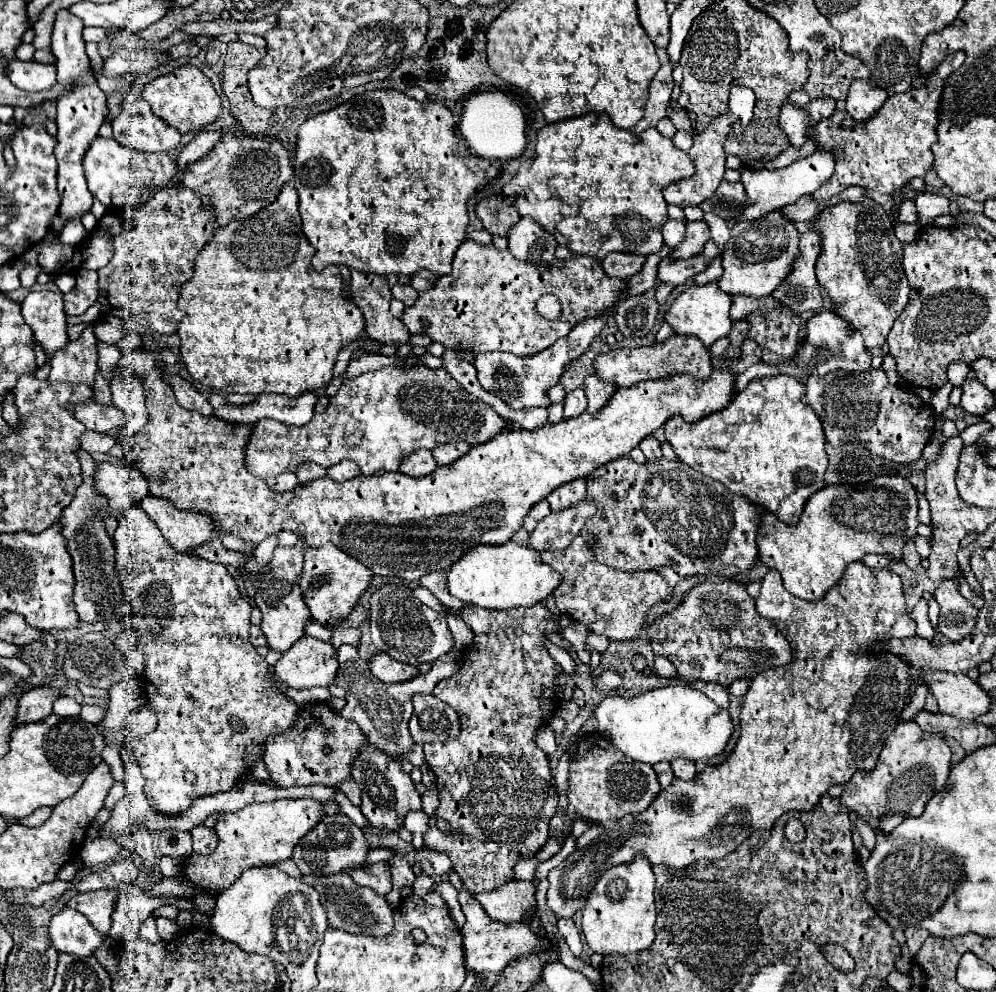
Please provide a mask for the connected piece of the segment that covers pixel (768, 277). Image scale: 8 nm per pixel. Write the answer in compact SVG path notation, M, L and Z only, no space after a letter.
M774 210L758 220L742 220L740 224L734 224L722 254L724 274L718 278L718 286L728 294L744 294L754 298L770 296L792 272L798 256L798 242L798 228L784 216L782 210Z

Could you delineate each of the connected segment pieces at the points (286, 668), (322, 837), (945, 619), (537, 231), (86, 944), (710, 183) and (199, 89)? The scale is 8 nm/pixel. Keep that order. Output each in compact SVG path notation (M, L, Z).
M300 638L274 666L282 684L304 690L312 686L330 686L338 670L336 648L316 638Z
M344 814L324 816L302 840L294 846L292 860L304 874L312 876L330 876L338 874L346 868L360 868L364 866L364 856L368 852L368 840L364 832Z
M944 580L936 588L934 598L940 604L940 634L950 642L960 642L962 638L966 638L976 626L978 608L974 608L966 598L960 596L954 580Z
M522 218L508 232L508 248L518 260L524 260L536 266L548 266L556 260L558 242L550 232L546 232L534 220Z
M62 908L52 916L48 924L50 940L56 950L88 956L102 944L102 936L80 912L72 908Z
M686 110L674 112L674 114L670 116L670 120L674 122L674 126L676 126L678 130L690 132L692 138L694 138L694 144L692 144L692 148L688 150L688 154L690 154L694 166L696 166L696 174L690 176L690 178L684 178L684 180L678 180L678 182L672 182L670 186L666 186L666 188L664 188L664 198L666 198L668 204L680 206L680 208L686 208L686 206L698 206L698 204L702 204L704 200L708 200L708 198L716 192L718 184L722 182L722 176L724 176L724 170L726 170L726 168L724 168L724 162L726 162L724 140L726 140L726 134L728 134L730 128L732 128L736 116L734 116L732 112L722 114L722 116L718 116L716 120L712 120L710 126L708 126L706 130L702 130L702 132L696 132L696 130L692 128L692 122L690 122Z
M192 64L180 66L180 68L172 70L170 74L158 76L152 82L148 82L144 86L142 98L150 104L150 108L156 116L160 116L166 124L178 128L182 134L192 132L192 130L202 130L204 126L216 122L222 112L220 96L212 88L210 78Z

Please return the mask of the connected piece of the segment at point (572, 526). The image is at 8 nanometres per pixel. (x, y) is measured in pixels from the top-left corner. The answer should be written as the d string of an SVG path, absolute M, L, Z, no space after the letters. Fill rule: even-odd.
M584 498L570 508L548 514L548 518L542 520L542 524L538 524L538 528L530 534L528 546L538 552L566 548L580 534L582 522L594 516L596 510L598 506Z

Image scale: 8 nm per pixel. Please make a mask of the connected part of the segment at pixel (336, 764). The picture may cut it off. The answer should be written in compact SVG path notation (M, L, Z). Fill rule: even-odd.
M310 702L300 708L290 730L266 738L264 746L264 764L270 772L270 780L274 782L274 786L338 786L344 780L352 778L354 762L360 756L362 748L368 746L368 736L360 730L358 724L354 724L354 720L342 718L330 704ZM324 744L330 746L330 754L322 752Z

